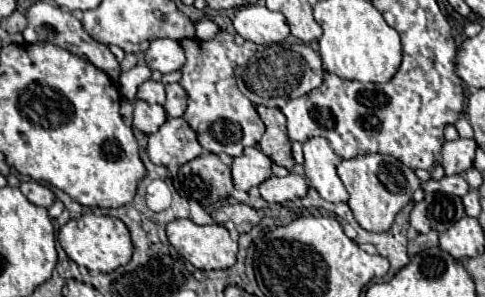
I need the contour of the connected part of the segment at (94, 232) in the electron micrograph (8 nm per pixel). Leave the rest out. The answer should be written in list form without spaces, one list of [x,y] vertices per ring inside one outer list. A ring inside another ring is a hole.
[[[82,215],[80,219],[70,219],[66,225],[60,227],[58,239],[66,255],[76,263],[90,271],[104,271],[110,273],[120,265],[126,265],[132,257],[132,241],[126,225],[116,217],[106,215]]]

